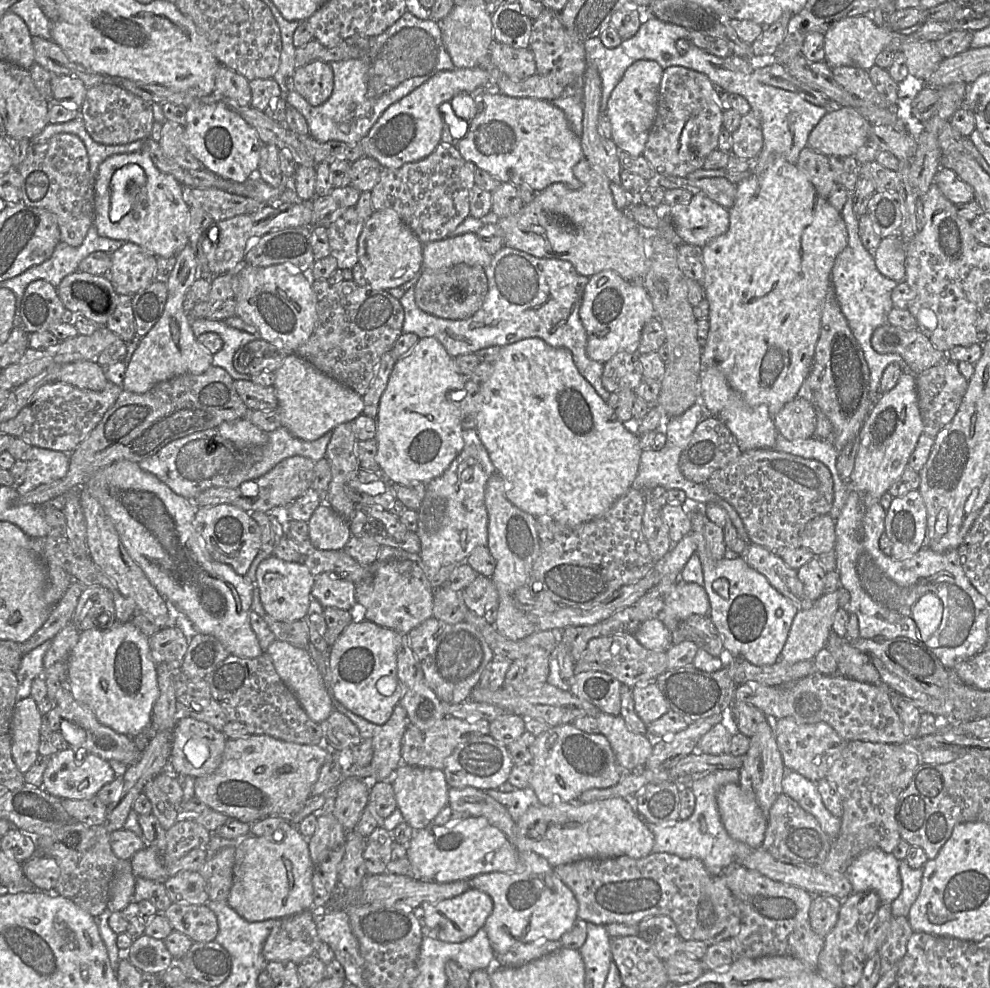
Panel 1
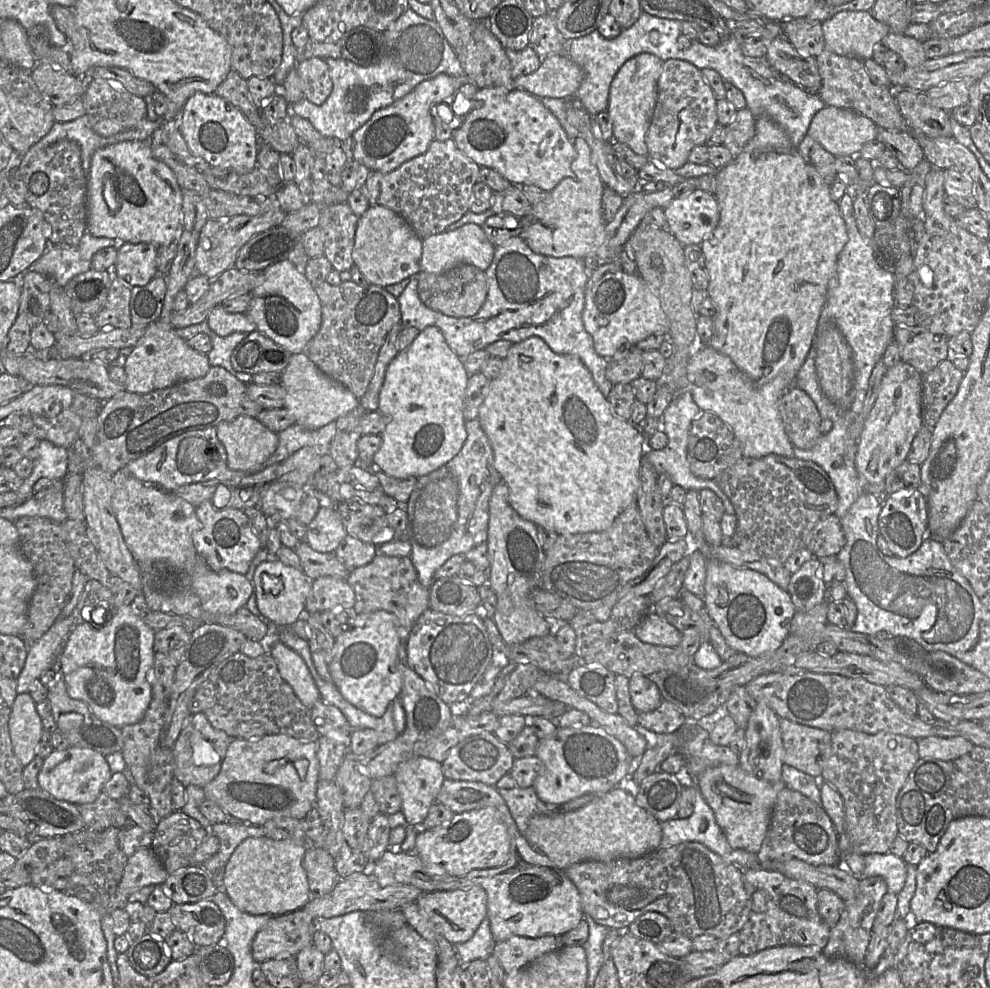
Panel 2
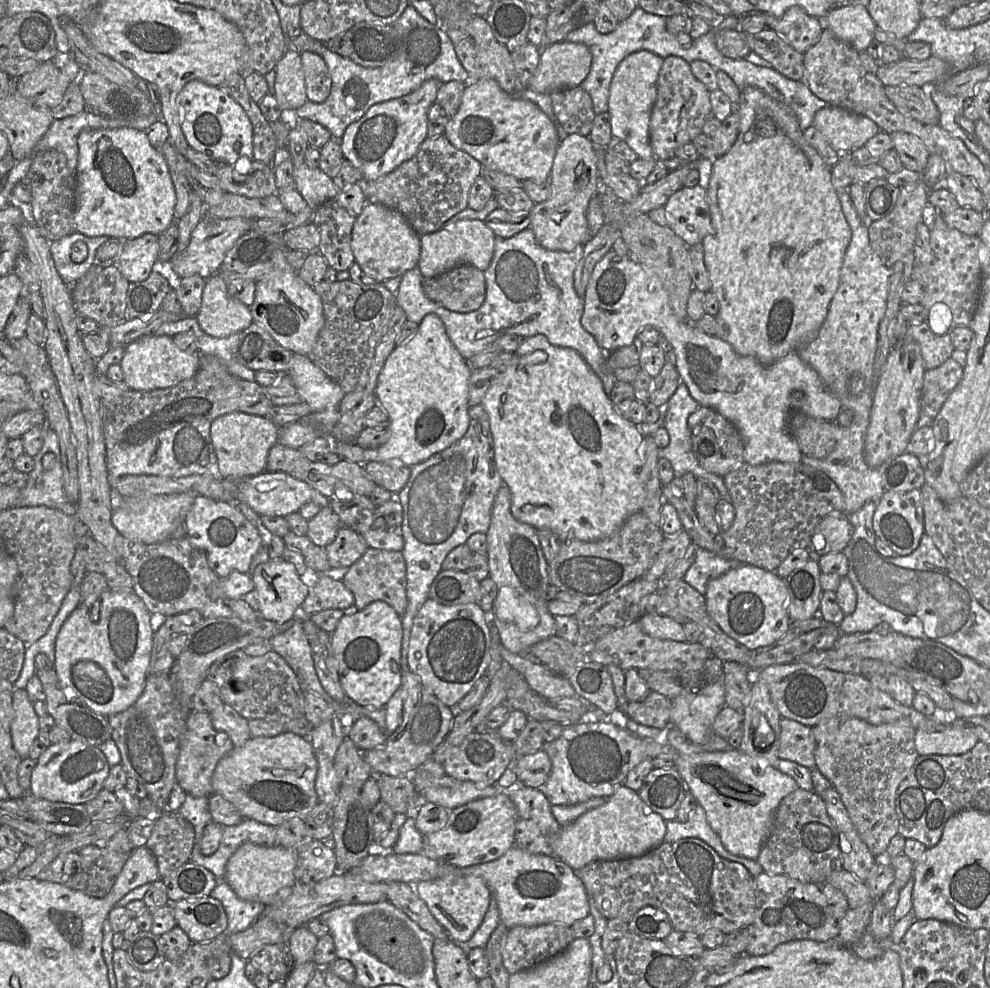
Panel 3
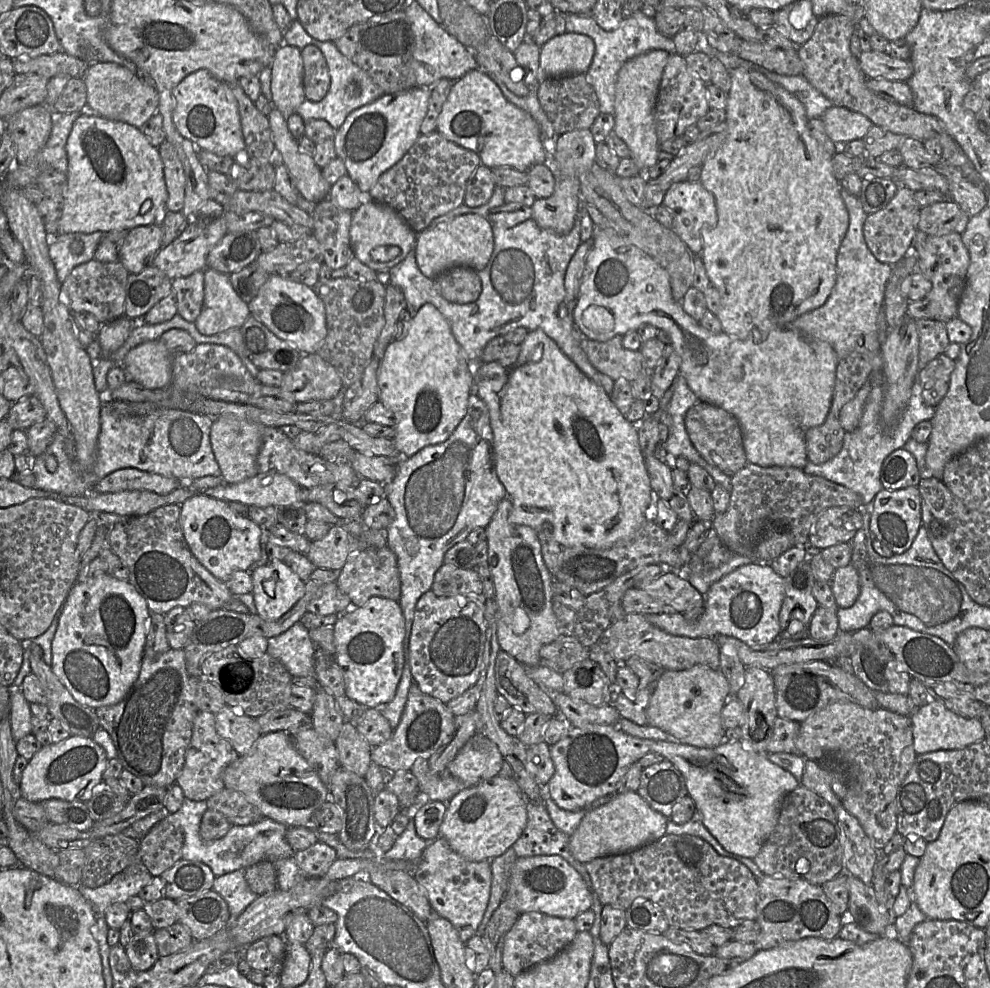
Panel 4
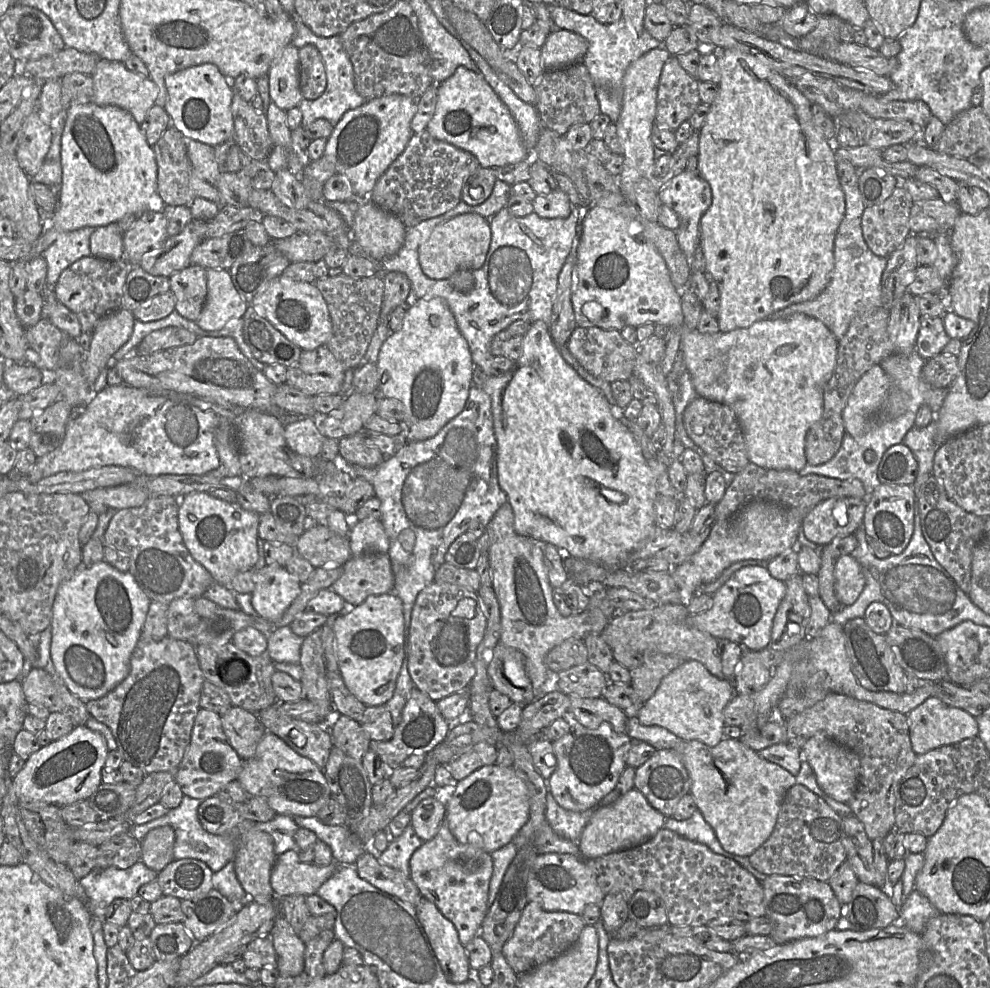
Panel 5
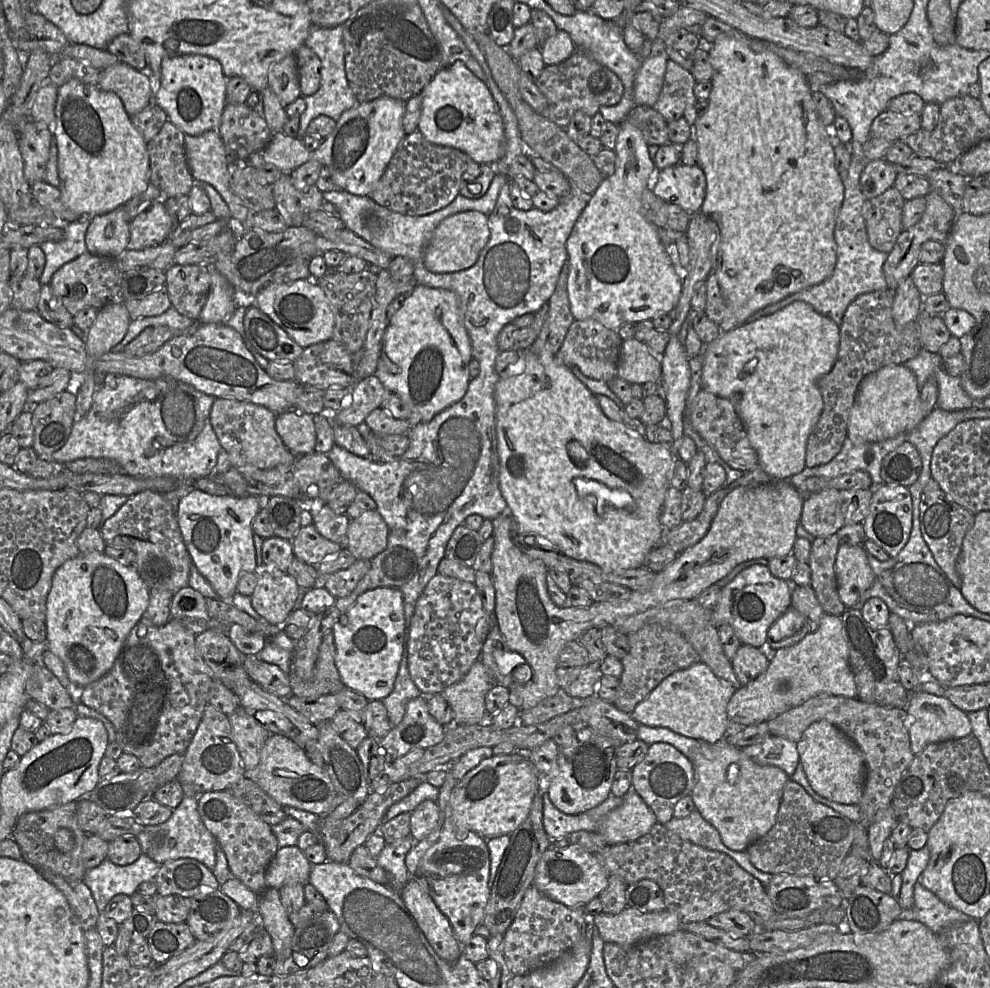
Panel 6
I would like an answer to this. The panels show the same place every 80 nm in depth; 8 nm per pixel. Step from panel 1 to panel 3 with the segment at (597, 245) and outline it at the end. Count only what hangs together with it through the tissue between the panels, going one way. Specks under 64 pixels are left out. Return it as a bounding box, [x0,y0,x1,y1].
[530,134,599,252]

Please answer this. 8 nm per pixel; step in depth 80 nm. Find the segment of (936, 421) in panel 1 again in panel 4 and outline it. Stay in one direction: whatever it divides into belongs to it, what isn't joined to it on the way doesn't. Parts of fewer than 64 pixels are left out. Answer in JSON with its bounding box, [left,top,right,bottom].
[918,353,955,407]

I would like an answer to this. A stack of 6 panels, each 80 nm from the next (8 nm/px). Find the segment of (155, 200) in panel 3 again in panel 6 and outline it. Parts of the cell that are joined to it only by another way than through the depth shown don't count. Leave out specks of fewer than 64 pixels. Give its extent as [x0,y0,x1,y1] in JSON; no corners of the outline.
[54,80,150,215]

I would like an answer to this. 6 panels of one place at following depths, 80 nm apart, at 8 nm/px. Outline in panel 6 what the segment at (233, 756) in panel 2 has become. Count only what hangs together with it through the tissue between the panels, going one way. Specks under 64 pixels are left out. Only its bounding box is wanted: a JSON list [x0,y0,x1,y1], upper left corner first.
[245,734,337,816]

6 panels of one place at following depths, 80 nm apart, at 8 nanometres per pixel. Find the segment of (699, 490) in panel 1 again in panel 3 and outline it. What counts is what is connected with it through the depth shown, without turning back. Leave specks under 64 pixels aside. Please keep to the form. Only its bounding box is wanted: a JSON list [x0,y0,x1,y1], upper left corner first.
[658,381,731,503]

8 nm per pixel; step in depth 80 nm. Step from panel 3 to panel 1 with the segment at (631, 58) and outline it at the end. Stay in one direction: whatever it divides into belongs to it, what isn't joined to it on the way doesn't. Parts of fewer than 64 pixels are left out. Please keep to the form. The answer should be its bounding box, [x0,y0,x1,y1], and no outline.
[606,60,664,157]

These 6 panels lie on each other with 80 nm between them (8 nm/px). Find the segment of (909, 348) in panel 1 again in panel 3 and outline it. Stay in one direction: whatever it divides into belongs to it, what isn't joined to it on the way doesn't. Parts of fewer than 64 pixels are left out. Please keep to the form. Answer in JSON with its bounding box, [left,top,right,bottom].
[904,321,955,370]

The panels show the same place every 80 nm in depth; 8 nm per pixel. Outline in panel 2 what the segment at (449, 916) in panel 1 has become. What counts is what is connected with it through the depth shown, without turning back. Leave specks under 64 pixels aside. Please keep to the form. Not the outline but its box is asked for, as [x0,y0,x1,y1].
[416,886,488,943]

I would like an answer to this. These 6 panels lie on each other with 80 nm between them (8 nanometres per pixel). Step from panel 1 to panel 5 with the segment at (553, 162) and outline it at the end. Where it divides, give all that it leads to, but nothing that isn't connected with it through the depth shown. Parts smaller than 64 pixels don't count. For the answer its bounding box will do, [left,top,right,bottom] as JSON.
[426,65,530,167]

